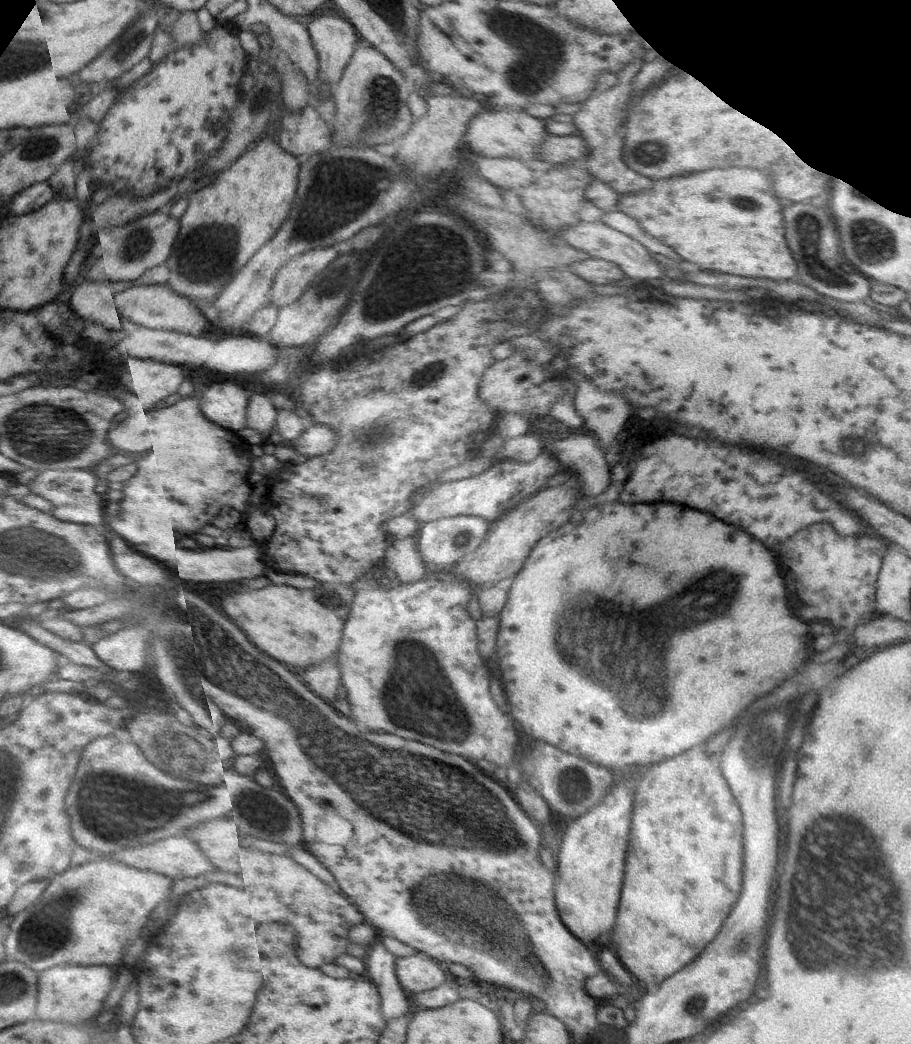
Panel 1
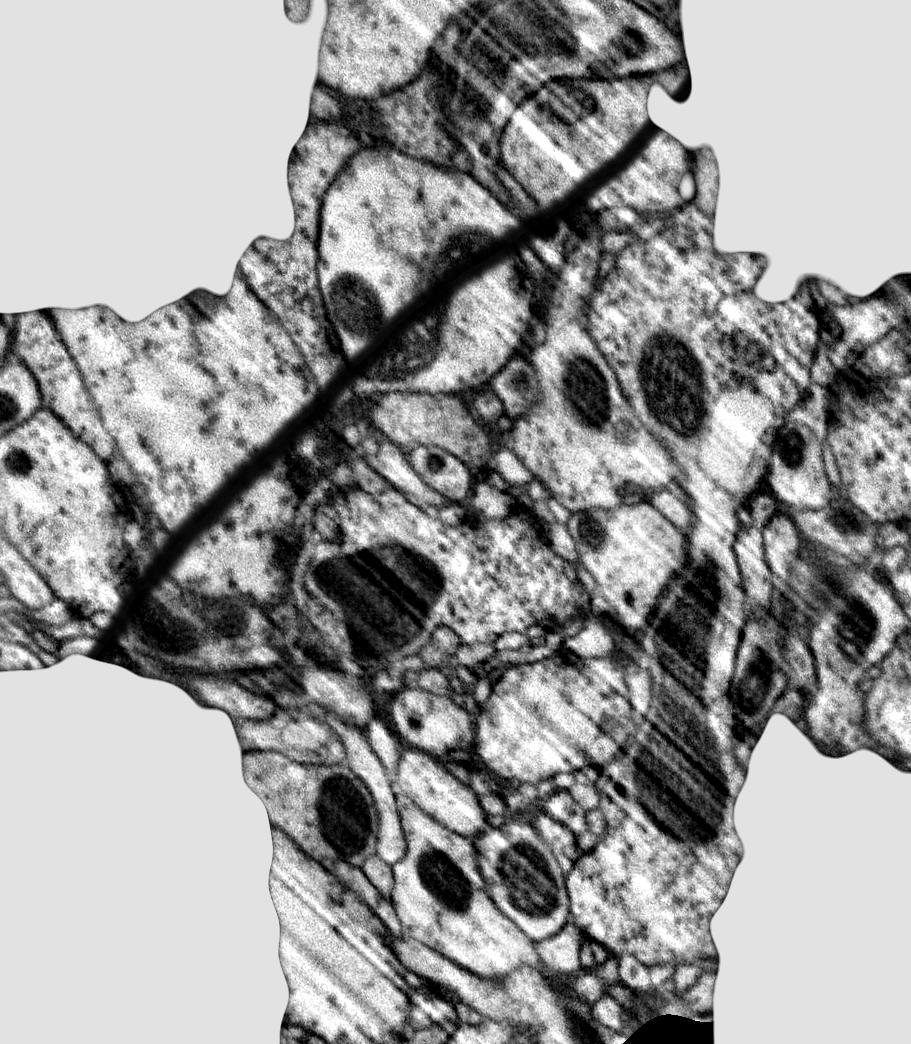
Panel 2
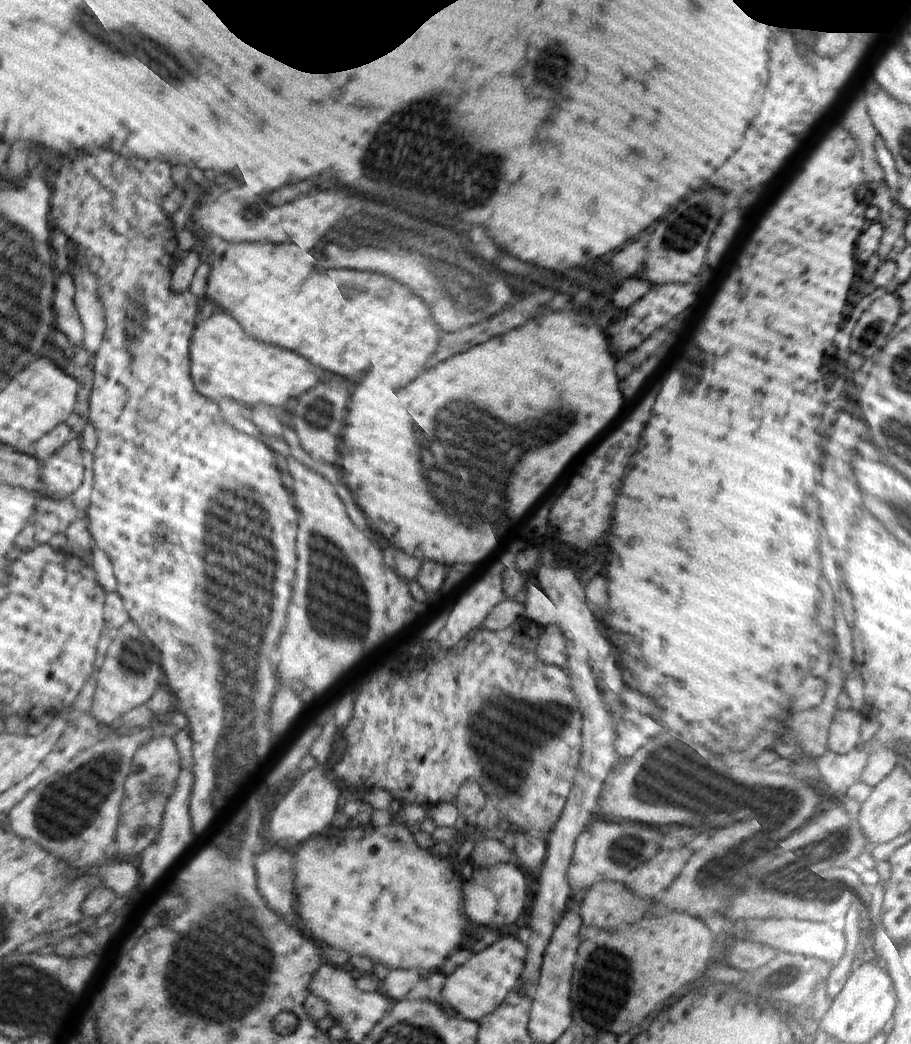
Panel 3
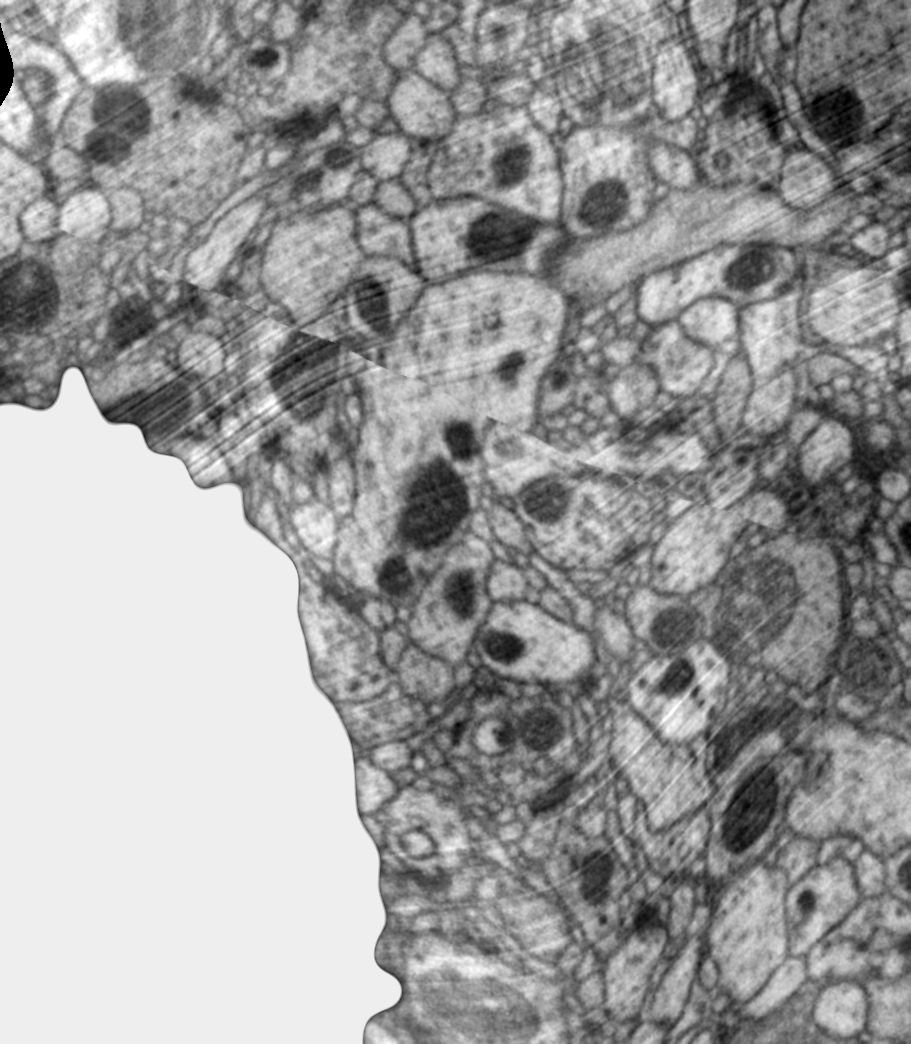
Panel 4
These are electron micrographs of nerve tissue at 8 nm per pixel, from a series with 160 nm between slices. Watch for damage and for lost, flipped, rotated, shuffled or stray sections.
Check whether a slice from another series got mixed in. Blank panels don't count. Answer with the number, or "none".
4

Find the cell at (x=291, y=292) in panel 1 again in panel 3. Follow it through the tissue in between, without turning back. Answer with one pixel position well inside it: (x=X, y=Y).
(x=660, y=870)

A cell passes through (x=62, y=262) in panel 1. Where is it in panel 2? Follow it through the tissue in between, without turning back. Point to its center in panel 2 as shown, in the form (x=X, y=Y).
(x=427, y=1010)

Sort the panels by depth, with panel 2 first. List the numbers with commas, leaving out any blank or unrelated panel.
2, 3, 1

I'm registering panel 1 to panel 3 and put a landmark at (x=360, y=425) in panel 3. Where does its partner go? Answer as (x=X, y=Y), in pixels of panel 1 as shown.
(x=579, y=739)

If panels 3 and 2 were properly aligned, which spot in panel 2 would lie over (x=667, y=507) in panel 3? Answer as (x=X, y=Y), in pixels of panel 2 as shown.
(x=245, y=384)

